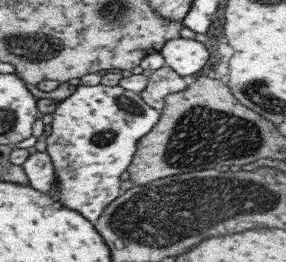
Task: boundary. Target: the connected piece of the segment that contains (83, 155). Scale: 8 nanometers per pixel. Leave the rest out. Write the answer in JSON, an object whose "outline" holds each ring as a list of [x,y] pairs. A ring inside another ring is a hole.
{"outline":[[[99,83],[95,86],[77,86],[70,96],[56,104],[51,114],[52,120],[49,123],[51,134],[45,137],[45,150],[52,161],[57,190],[51,193],[51,197],[83,215],[85,220],[93,222],[101,216],[105,206],[119,196],[119,182],[121,182],[119,178],[125,170],[127,171],[135,152],[135,143],[154,128],[160,113],[147,106],[137,93],[125,90],[119,85],[103,86]]]}

